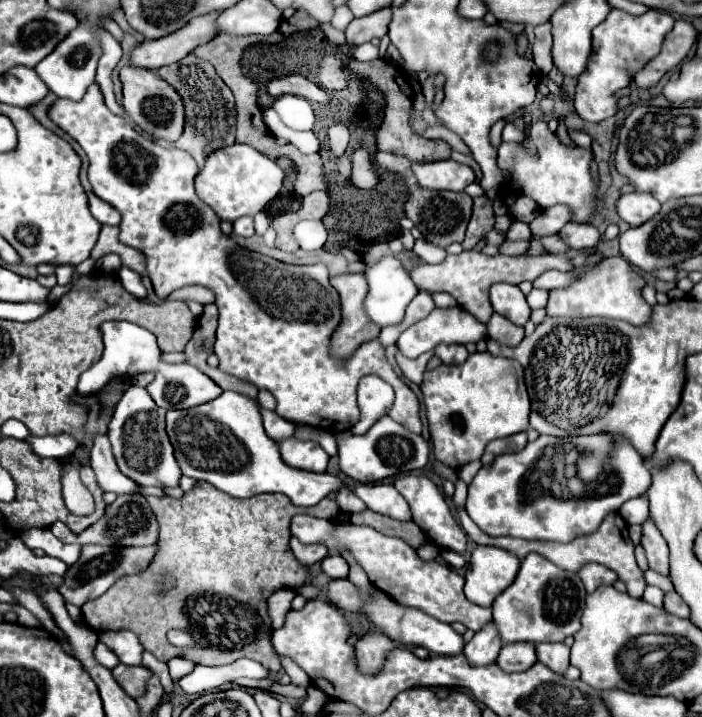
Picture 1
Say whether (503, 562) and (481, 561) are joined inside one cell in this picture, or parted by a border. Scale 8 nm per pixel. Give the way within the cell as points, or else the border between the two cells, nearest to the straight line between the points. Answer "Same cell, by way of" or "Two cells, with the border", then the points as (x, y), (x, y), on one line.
Same cell, by way of (492, 559)

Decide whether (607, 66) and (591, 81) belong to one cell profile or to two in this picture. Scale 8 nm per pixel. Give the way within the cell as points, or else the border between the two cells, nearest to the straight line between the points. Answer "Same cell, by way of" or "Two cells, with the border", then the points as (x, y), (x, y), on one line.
Same cell, by way of (600, 76)

